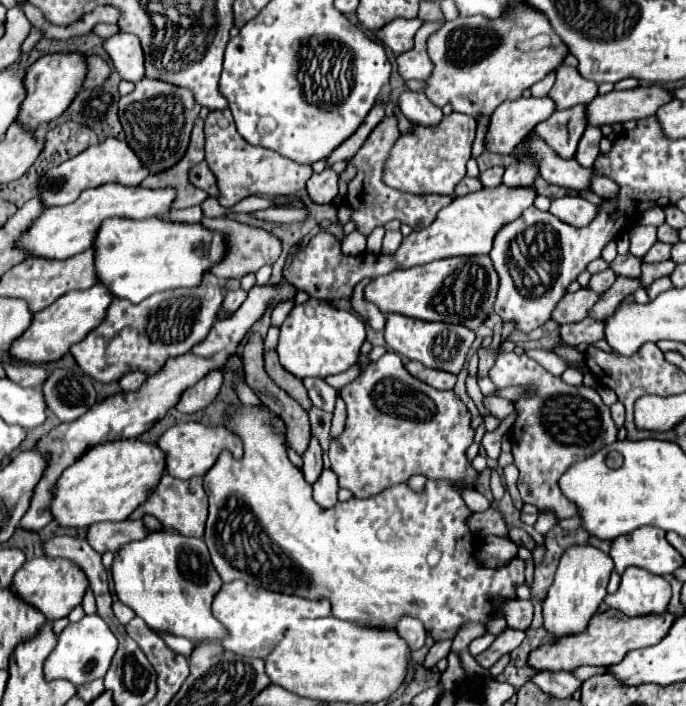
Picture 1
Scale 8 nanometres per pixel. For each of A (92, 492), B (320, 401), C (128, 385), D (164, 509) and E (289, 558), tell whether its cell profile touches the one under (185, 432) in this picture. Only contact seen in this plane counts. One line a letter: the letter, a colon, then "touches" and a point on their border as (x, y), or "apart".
A: touches (165, 454)
B: apart
C: apart
D: touches (180, 478)
E: touches (228, 450)

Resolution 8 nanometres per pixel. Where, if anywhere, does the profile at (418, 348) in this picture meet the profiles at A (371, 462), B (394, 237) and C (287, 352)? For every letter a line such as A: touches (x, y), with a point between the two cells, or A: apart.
A: touches (395, 352)
B: apart
C: apart

